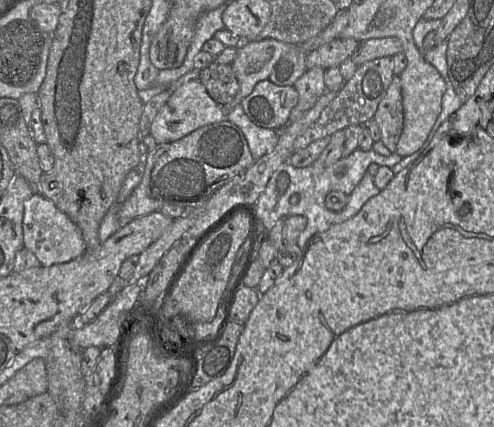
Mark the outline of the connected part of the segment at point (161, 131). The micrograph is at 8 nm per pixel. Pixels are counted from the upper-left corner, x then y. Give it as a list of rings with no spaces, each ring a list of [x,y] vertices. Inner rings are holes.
[[[199,79],[186,82],[171,90],[171,96],[157,113],[150,128],[150,134],[157,144],[182,139],[193,131],[226,119],[222,105],[214,101]]]

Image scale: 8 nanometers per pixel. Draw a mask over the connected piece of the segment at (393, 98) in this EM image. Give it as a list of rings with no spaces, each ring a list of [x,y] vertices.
[[[394,75],[386,95],[381,100],[374,114],[381,131],[381,141],[392,152],[396,152],[398,140],[403,129],[403,106],[401,80]]]

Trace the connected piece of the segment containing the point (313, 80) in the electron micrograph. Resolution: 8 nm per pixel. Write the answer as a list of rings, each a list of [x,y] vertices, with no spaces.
[[[314,67],[307,69],[306,72],[294,83],[298,92],[298,102],[292,109],[289,122],[292,123],[300,119],[308,110],[310,110],[326,92],[325,86],[325,69]]]

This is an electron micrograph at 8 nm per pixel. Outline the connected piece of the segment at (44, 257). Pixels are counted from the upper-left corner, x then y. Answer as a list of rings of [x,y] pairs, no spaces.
[[[33,193],[24,202],[23,244],[44,267],[70,262],[86,253],[86,244],[80,229],[53,201],[40,193]]]

